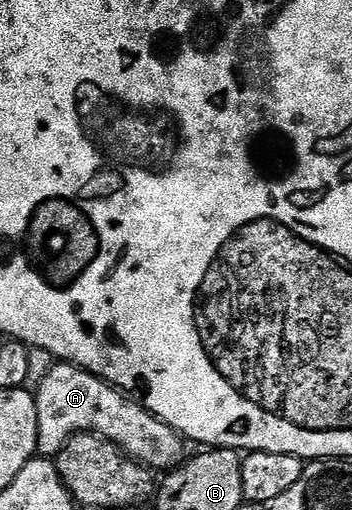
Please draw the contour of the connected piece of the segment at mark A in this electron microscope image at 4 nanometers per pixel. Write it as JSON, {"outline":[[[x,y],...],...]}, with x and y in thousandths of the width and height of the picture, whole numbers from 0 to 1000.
{"outline":[[[153,714],[108,757],[99,776],[111,822],[105,884],[119,898],[159,898],[190,861],[219,849],[256,847],[307,857],[349,886],[438,924],[477,924],[517,902],[514,886],[528,867],[503,843],[455,825],[398,784],[375,786],[364,769],[310,753],[267,731],[250,731],[222,716]]]}

